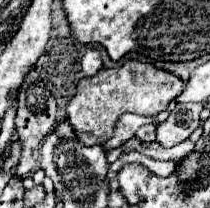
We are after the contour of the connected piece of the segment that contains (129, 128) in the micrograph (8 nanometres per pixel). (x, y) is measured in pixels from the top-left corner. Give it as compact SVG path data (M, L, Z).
M125 114L121 118L121 122L117 124L117 130L115 130L115 136L108 140L103 146L106 150L119 148L121 144L125 144L131 136L135 136L137 128L145 126L145 124L153 124L153 126L159 126L157 120L153 118L145 118L145 116L135 116L135 114Z

